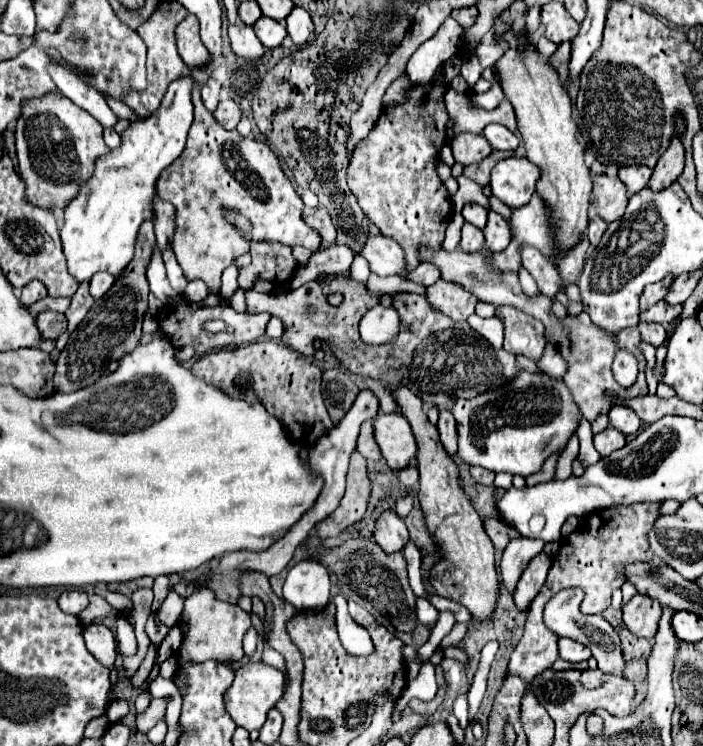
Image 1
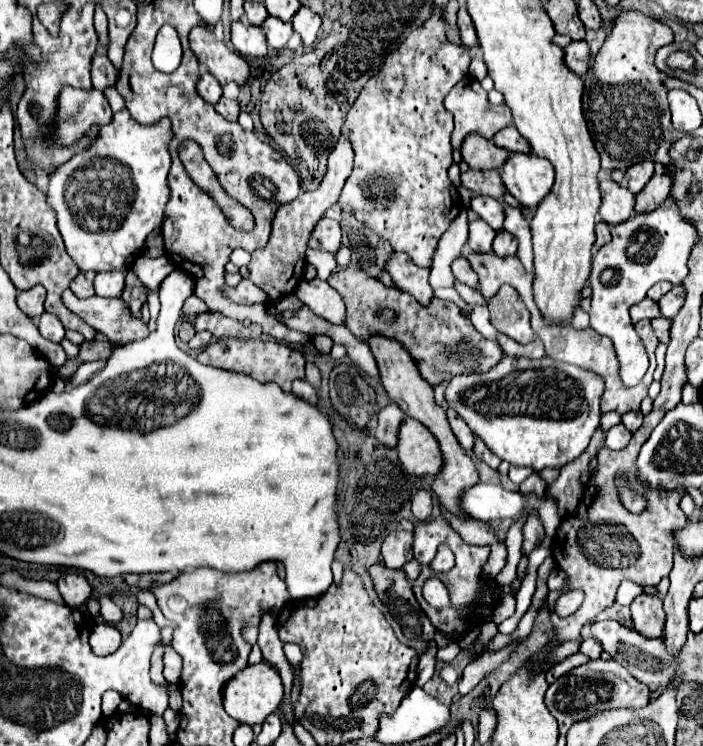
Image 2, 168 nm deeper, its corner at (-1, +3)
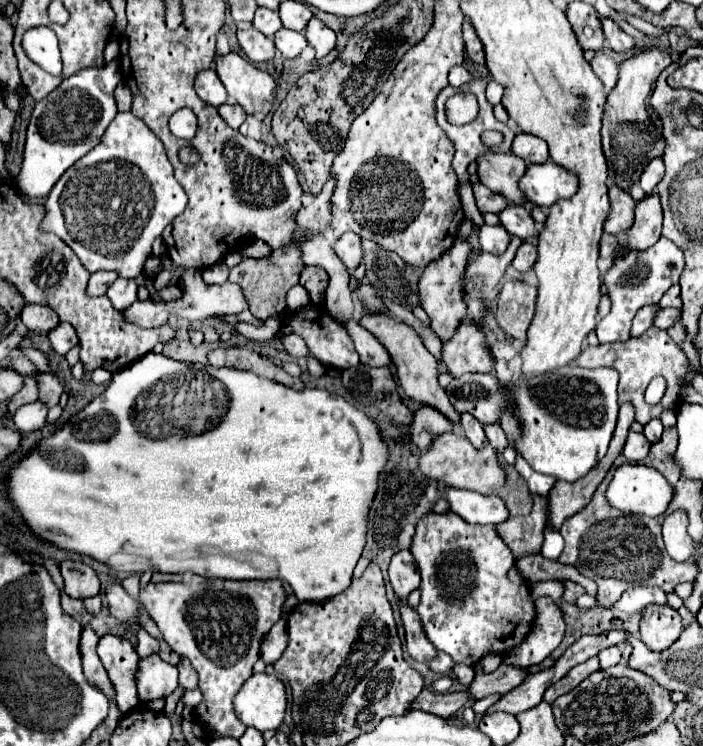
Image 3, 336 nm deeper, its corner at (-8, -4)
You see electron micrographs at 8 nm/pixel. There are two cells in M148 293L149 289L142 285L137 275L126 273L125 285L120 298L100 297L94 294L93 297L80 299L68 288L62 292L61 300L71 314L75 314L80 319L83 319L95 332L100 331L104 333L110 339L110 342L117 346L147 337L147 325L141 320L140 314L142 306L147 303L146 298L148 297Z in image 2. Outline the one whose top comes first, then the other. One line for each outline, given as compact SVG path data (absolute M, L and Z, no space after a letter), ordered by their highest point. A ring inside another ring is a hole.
M133 273L125 274L125 285L120 300L129 309L131 317L140 318L142 306L147 303L149 289L142 285L140 278Z
M68 288L62 292L61 300L71 314L83 319L95 332L104 333L115 346L147 337L147 325L141 318L131 317L120 298L94 294L93 297L80 299Z

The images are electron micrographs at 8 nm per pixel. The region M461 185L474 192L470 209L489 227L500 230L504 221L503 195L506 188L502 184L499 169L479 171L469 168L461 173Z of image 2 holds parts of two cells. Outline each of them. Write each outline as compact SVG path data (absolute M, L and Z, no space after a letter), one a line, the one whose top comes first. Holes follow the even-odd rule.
M469 168L466 173L461 173L461 185L475 194L488 195L501 201L503 195L507 193L499 169L479 171Z
M475 194L470 201L470 209L478 215L479 219L486 221L489 227L500 230L504 221L503 202L488 195Z

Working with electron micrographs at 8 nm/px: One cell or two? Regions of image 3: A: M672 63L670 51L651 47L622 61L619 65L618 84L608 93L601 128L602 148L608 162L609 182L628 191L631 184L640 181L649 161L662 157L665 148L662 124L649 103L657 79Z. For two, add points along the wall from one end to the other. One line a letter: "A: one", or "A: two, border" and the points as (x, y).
A: one

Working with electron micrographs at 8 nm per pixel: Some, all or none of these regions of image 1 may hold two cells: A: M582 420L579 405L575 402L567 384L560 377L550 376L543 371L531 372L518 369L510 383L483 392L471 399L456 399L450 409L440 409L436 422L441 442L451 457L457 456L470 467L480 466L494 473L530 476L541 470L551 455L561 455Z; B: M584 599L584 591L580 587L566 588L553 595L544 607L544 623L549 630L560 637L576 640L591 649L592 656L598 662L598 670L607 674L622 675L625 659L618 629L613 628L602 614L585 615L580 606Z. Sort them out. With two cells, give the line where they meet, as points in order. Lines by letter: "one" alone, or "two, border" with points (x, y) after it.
A: two, border (450, 409), (456, 423), (456, 455)
B: one

